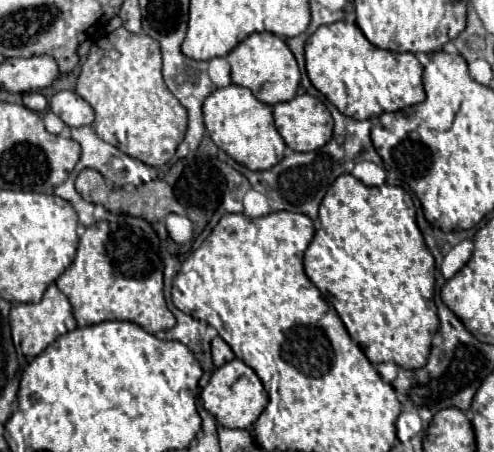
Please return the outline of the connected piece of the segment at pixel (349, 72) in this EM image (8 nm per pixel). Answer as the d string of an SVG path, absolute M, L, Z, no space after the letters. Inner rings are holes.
M337 21L319 27L305 45L305 59L307 59L307 75L311 83L347 117L371 119L371 117L379 117L385 111L399 111L409 105L425 101L425 91L421 83L423 67L417 61L417 57L413 53L393 53L371 45L355 23Z

